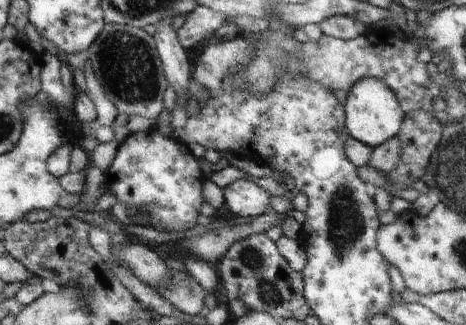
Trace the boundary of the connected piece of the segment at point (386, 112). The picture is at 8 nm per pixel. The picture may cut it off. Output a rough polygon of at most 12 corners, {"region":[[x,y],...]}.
{"region":[[363,79],[343,107],[350,137],[371,148],[406,116],[380,79]]}

